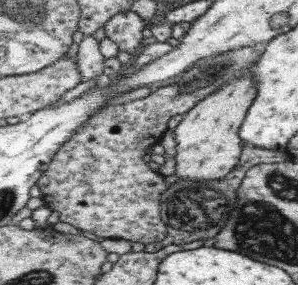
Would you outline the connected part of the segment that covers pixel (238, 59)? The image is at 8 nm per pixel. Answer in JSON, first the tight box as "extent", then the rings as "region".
{"extent":[37,43,263,244],"region":[[[263,43],[248,45],[232,49],[224,53],[205,58],[200,66],[190,66],[186,72],[179,75],[178,80],[156,85],[146,97],[130,102],[108,105],[76,130],[76,133],[66,139],[53,154],[50,162],[40,178],[37,186],[40,198],[51,211],[58,212],[58,220],[74,226],[78,230],[88,231],[101,239],[123,238],[128,242],[150,244],[158,242],[166,236],[166,225],[160,219],[160,194],[163,194],[167,185],[157,171],[151,170],[142,161],[146,148],[159,142],[160,137],[167,129],[167,122],[175,114],[183,115],[196,102],[212,94],[222,84],[230,82],[232,78],[240,78],[252,66],[262,51]]]}

